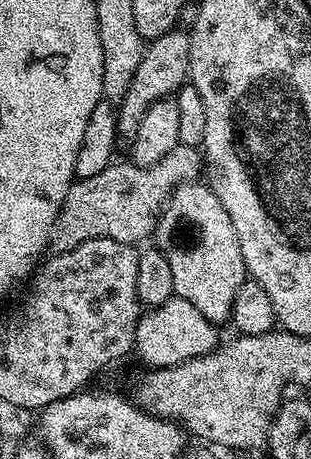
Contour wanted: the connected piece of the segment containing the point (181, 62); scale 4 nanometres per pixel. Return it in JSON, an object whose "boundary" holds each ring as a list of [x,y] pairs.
{"boundary":[[[175,27],[149,42],[140,59],[140,67],[136,67],[136,75],[132,75],[132,83],[128,83],[128,91],[116,105],[119,138],[126,143],[133,141],[140,128],[140,119],[144,119],[144,111],[148,111],[152,103],[173,98],[187,84],[189,72],[190,34],[185,28]]]}

